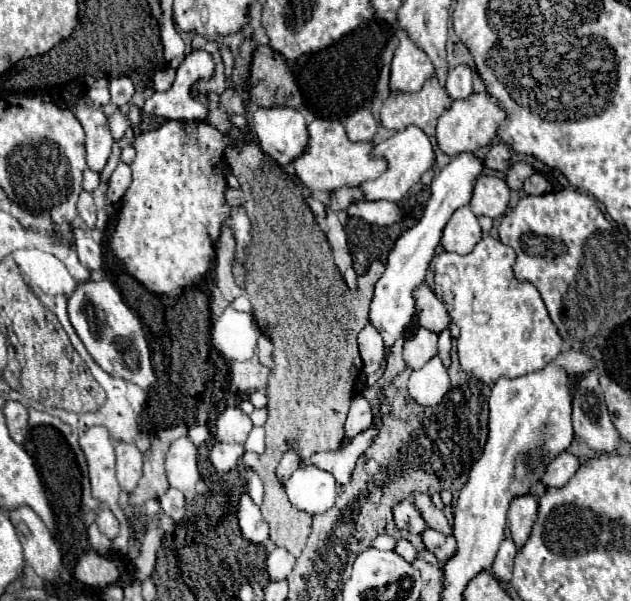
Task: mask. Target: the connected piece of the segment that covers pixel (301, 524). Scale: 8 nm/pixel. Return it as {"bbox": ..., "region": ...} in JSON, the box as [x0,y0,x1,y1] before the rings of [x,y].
{"bbox":[205,41,383,557],"region":[[[245,41],[241,45],[241,55],[235,59],[235,69],[233,69],[233,87],[229,87],[223,95],[221,101],[217,105],[217,109],[209,111],[209,115],[205,117],[207,123],[211,123],[213,127],[217,127],[223,133],[231,133],[233,137],[239,137],[245,145],[241,151],[229,149],[225,159],[231,165],[233,175],[239,181],[239,189],[231,189],[227,191],[227,201],[231,205],[243,205],[251,225],[253,225],[253,241],[251,247],[247,249],[247,257],[245,257],[245,269],[247,269],[247,279],[243,287],[237,287],[237,283],[233,281],[231,275],[231,263],[233,263],[233,251],[235,251],[235,239],[231,235],[231,231],[223,229],[219,243],[217,243],[217,269],[215,269],[215,281],[219,291],[223,293],[225,301],[233,301],[239,295],[245,295],[251,305],[253,305],[253,317],[257,319],[259,329],[263,331],[263,335],[267,335],[273,343],[273,359],[275,359],[275,369],[269,377],[269,419],[265,423],[265,433],[267,433],[267,445],[263,453],[251,453],[247,451],[243,455],[243,463],[253,469],[265,487],[265,499],[261,505],[261,513],[265,517],[265,521],[271,527],[271,541],[279,547],[289,549],[295,557],[301,555],[303,545],[307,541],[309,529],[311,529],[311,517],[299,509],[295,509],[285,493],[285,487],[281,485],[281,481],[277,479],[275,471],[277,465],[283,457],[283,453],[287,451],[287,441],[295,439],[301,443],[301,451],[303,455],[313,455],[319,451],[337,451],[343,439],[343,423],[351,405],[351,399],[357,391],[357,381],[363,373],[363,361],[359,357],[359,349],[357,349],[357,335],[359,331],[369,323],[369,305],[373,299],[373,287],[379,281],[379,277],[383,275],[383,263],[375,263],[370,265],[367,273],[359,277],[359,291],[353,293],[349,291],[349,287],[345,285],[343,277],[337,271],[337,265],[333,261],[333,251],[329,247],[329,241],[325,237],[325,233],[319,229],[315,215],[311,213],[309,205],[303,199],[303,193],[299,189],[299,183],[293,175],[289,175],[283,167],[279,167],[273,159],[269,159],[259,145],[253,143],[253,137],[245,137],[241,135],[241,131],[229,121],[229,113],[243,113],[245,111],[245,101],[247,101],[247,67],[251,61],[251,53],[257,47],[255,41]]]}

